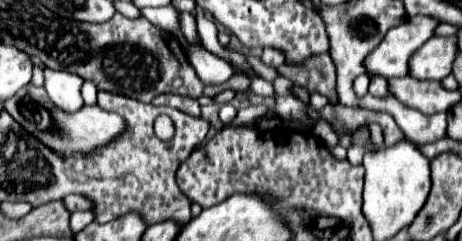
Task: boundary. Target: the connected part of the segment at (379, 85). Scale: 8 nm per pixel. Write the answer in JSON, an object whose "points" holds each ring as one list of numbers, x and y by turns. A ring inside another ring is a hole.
{"points":[[373,76,371,78,371,84,369,84,369,94,371,96,389,96,389,90,387,90,387,80,383,76]]}

